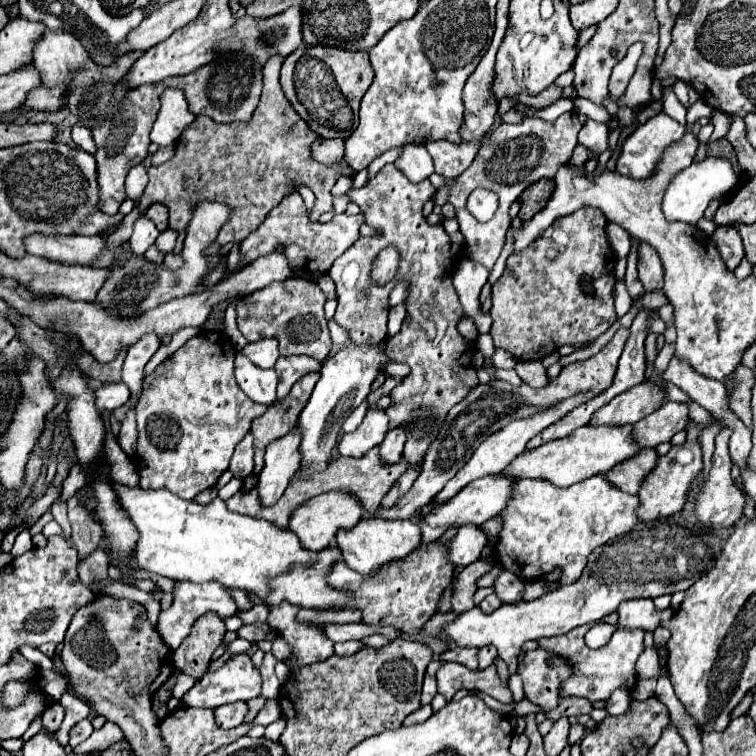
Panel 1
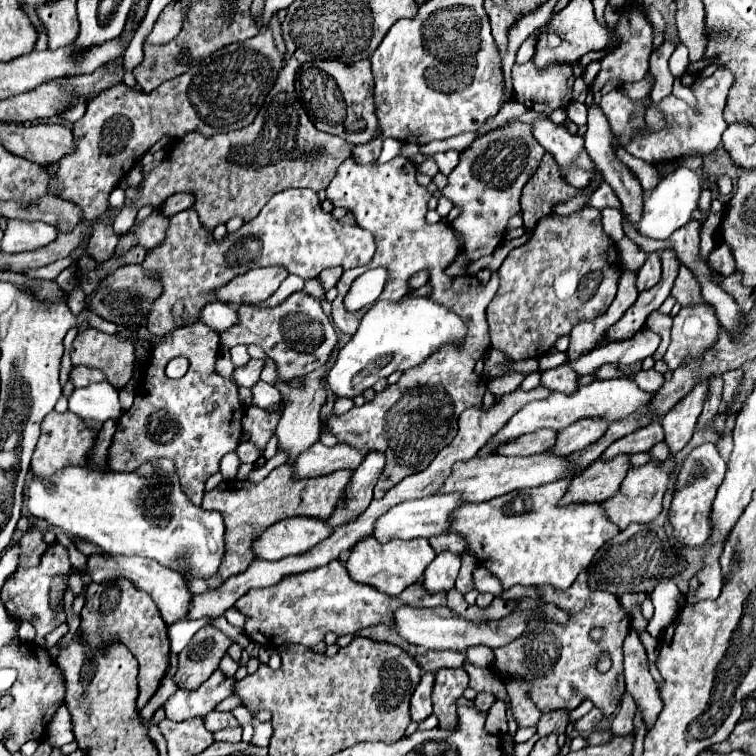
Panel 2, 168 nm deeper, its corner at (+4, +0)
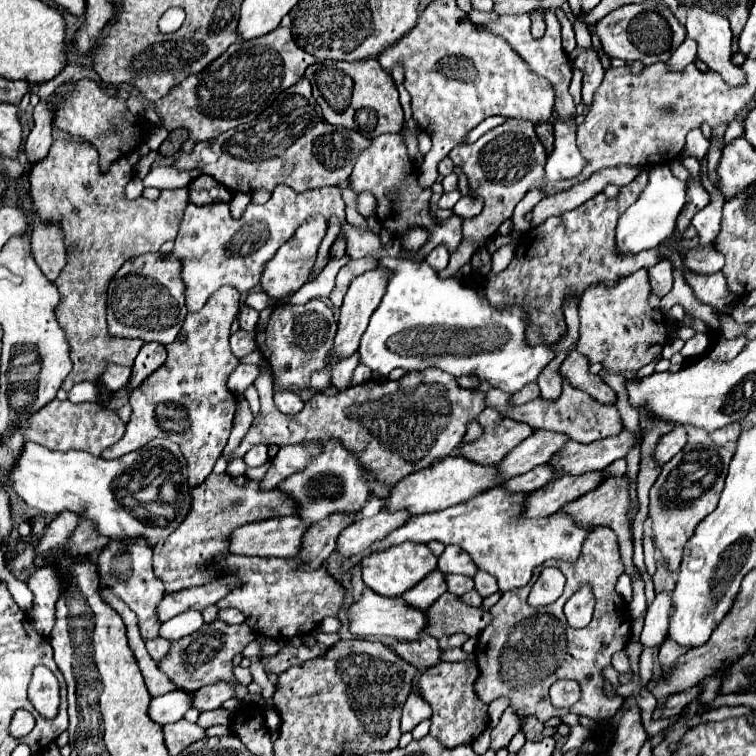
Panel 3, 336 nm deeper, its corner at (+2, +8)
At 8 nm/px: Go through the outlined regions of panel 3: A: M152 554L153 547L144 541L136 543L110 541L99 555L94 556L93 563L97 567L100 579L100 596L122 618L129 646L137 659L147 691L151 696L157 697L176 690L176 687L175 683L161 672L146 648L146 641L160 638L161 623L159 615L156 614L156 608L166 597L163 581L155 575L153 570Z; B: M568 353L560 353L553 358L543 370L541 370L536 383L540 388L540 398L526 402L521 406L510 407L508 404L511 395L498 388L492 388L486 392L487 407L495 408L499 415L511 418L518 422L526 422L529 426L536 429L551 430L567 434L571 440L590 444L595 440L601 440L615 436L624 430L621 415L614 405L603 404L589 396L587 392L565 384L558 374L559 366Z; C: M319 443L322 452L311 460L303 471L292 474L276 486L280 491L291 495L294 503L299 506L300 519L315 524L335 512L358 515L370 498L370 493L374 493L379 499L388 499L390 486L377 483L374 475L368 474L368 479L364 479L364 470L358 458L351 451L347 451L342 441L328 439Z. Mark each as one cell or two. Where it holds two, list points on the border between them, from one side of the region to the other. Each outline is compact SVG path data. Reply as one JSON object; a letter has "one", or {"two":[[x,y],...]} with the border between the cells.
{"A":{"two":[[101,586],[107,586],[135,614],[140,635],[146,640]]},"B":{"two":[[564,386],[556,398],[545,399],[542,396],[540,397]]},"C":"one"}

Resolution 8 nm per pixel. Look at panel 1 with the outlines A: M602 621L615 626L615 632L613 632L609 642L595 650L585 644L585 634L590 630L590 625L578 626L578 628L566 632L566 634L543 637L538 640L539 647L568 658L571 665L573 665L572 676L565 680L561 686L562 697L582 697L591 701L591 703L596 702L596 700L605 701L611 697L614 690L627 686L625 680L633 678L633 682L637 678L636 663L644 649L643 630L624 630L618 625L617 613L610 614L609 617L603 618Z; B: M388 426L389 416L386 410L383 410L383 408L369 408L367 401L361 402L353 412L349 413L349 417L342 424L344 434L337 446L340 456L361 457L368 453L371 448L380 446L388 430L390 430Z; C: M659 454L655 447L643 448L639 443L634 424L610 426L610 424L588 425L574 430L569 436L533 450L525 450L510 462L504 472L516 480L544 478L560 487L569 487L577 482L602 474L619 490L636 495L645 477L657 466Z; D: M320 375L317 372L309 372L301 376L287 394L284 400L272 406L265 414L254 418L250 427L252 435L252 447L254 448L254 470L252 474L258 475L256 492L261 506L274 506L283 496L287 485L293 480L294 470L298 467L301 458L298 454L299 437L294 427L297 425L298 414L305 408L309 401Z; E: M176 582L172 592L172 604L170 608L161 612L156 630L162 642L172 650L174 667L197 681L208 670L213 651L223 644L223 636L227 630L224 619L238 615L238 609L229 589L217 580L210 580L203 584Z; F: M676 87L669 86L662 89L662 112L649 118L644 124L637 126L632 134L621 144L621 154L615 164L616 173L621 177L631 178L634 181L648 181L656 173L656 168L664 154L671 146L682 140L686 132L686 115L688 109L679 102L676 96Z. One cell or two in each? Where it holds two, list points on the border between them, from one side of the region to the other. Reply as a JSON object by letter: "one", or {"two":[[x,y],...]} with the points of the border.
{"A":"one","B":{"two":[[368,406],[358,426],[344,433]]},"C":{"two":[[643,448],[635,456],[621,461],[604,473]]},"D":{"two":[[293,429],[272,441],[265,448],[262,470],[258,475]]},"E":{"two":[[223,619],[213,611],[201,615],[191,625],[184,639],[172,651]]},"F":{"two":[[662,111],[674,119],[685,126]]}}

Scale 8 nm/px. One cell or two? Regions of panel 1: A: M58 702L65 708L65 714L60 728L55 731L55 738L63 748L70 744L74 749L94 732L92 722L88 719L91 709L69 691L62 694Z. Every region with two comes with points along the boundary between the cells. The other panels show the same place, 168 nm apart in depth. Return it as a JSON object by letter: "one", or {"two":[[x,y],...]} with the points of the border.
{"A":{"two":[[87,719],[80,720],[68,732],[69,743]]}}

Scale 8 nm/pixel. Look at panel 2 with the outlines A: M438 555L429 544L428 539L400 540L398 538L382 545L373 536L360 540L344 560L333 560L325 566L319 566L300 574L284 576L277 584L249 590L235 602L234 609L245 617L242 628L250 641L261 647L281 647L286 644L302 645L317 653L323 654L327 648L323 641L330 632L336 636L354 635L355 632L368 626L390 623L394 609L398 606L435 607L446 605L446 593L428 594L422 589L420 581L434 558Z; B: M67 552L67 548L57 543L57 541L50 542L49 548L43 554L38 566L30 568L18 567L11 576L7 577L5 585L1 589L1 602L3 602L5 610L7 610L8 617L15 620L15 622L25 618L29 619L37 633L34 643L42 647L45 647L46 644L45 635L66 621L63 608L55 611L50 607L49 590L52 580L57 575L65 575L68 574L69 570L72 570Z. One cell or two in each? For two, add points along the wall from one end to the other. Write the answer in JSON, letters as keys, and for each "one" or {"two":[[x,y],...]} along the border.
{"A":{"two":[[343,560],[346,571],[354,579],[389,595],[395,596],[412,583],[419,583]]},"B":"one"}

